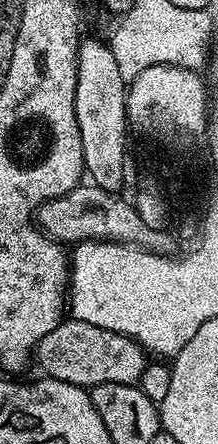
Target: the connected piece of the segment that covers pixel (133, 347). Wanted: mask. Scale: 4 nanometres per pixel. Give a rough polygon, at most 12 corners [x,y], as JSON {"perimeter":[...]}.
{"perimeter":[[72,317],[35,349],[48,378],[136,384],[145,348]]}

